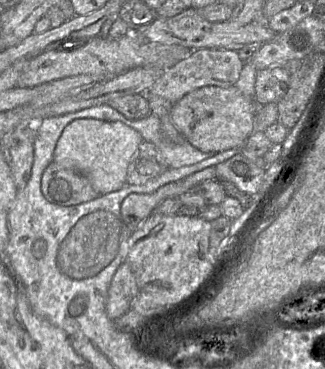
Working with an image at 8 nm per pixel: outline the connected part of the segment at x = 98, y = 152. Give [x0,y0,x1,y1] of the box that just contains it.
[53,119,142,196]

